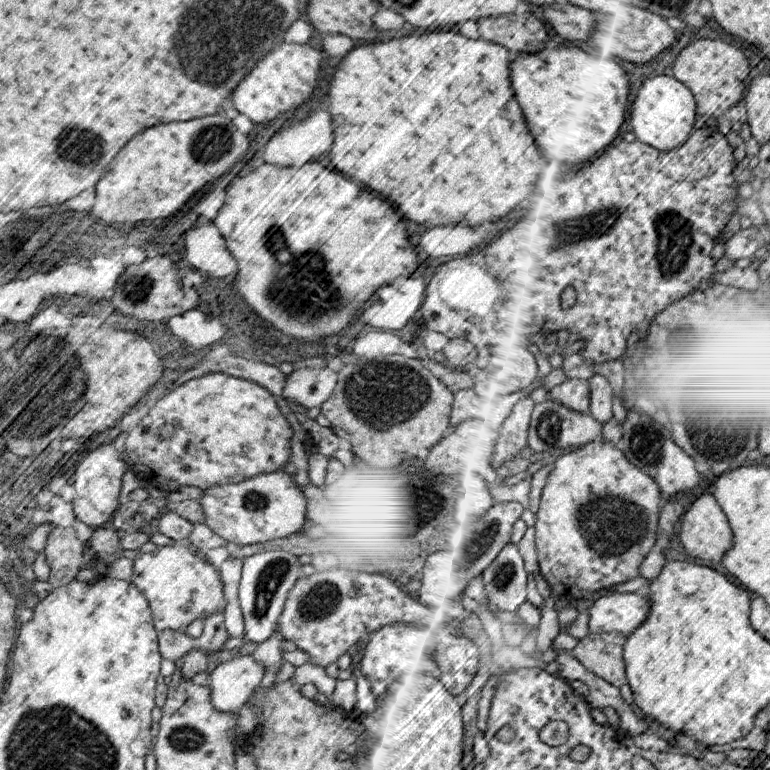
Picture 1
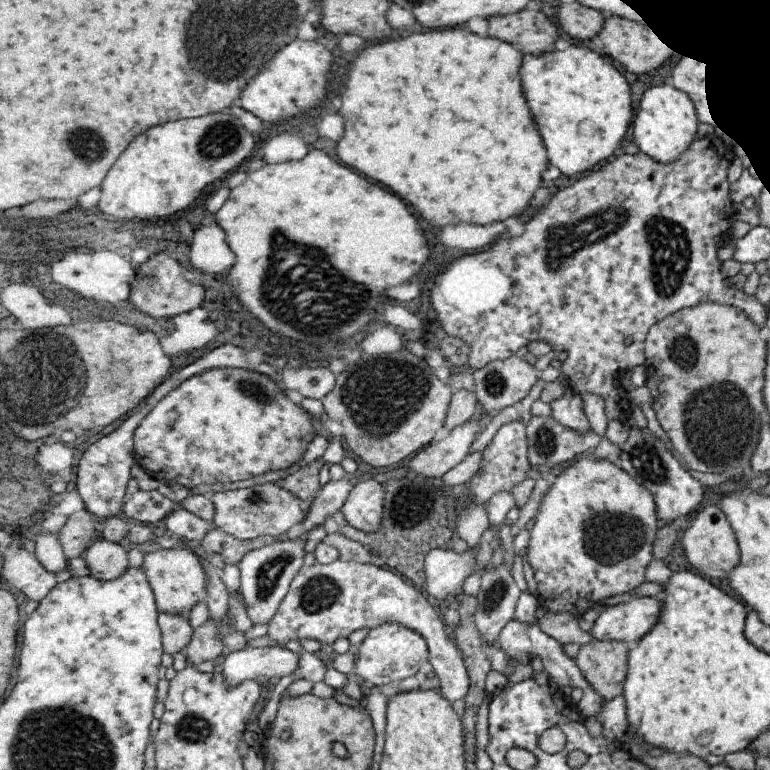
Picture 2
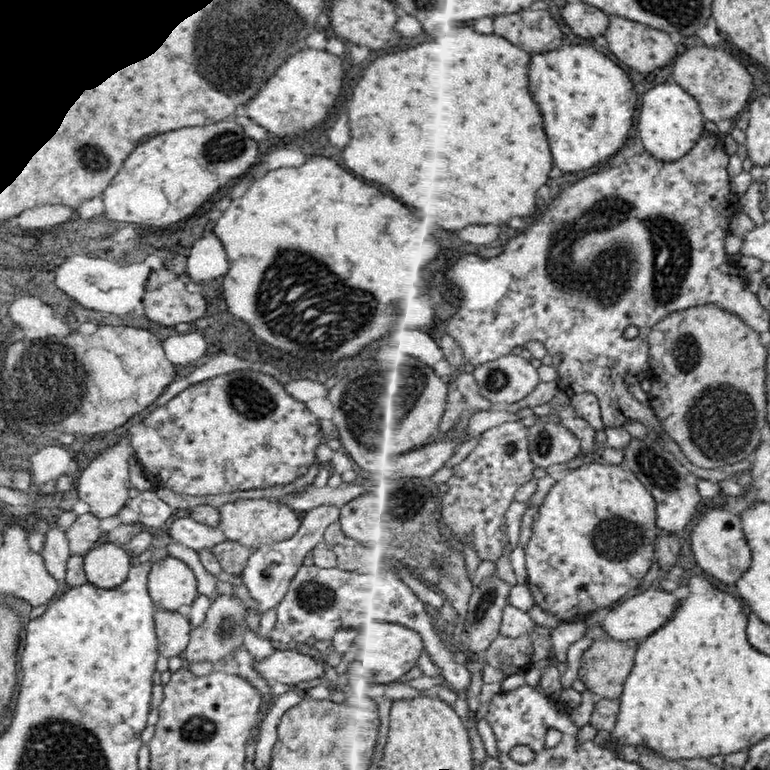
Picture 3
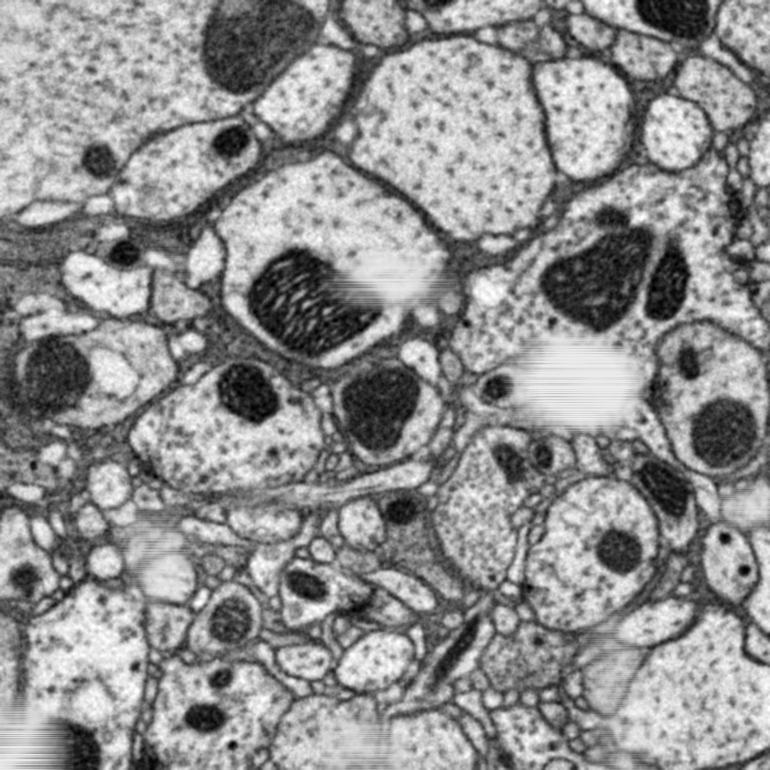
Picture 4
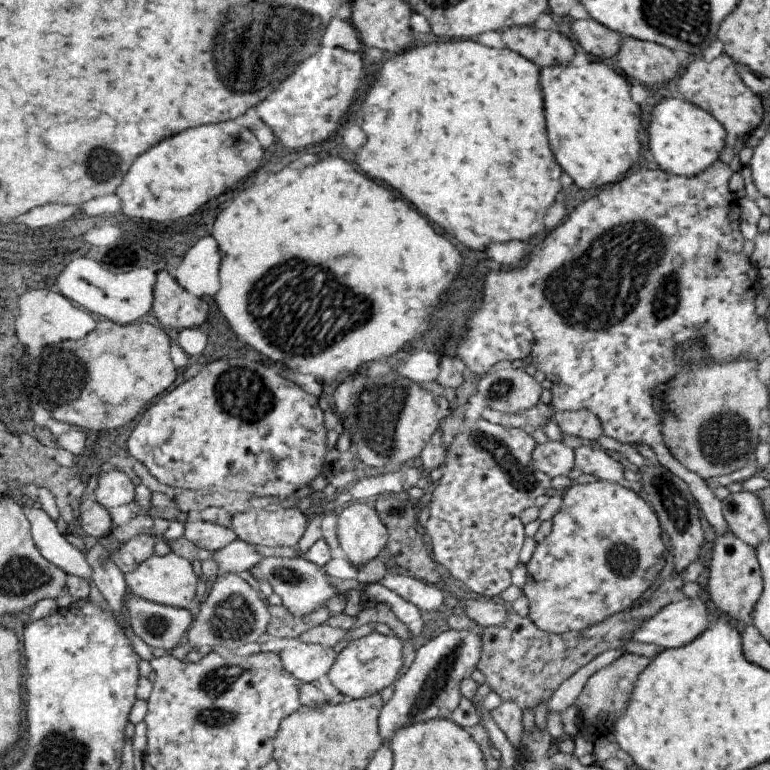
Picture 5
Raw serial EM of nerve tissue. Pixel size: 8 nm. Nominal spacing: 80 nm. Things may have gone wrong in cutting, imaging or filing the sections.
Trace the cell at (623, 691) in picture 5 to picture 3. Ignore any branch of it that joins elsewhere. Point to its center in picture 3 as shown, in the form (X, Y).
(604, 667)

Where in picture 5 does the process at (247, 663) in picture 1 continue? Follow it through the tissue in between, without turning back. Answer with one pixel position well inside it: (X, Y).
(310, 663)

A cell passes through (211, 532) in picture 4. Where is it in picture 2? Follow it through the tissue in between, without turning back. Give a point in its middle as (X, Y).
(185, 523)

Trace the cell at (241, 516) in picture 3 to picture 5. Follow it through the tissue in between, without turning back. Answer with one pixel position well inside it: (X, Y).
(279, 527)

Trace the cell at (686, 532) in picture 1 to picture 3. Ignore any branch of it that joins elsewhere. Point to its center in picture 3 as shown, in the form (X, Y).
(718, 542)

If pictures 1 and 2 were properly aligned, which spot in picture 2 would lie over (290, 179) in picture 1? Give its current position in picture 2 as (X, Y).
(292, 173)

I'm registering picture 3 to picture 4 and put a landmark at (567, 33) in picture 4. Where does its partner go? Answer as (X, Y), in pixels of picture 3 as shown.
(568, 27)

